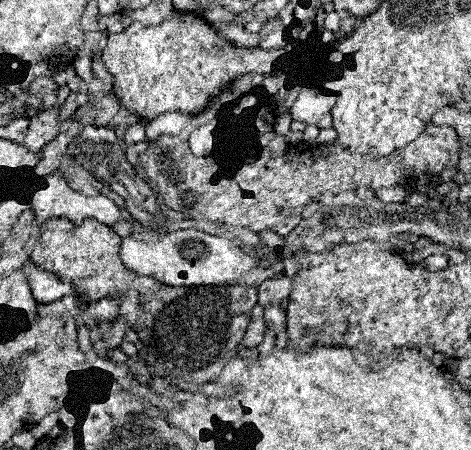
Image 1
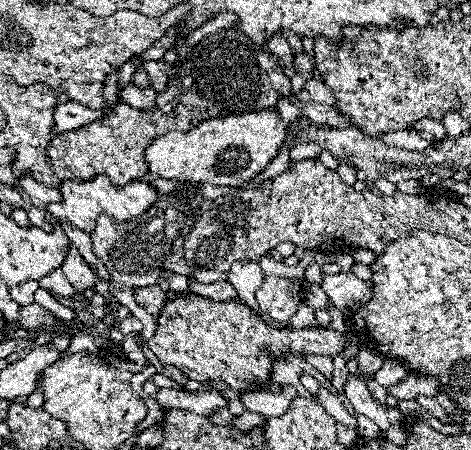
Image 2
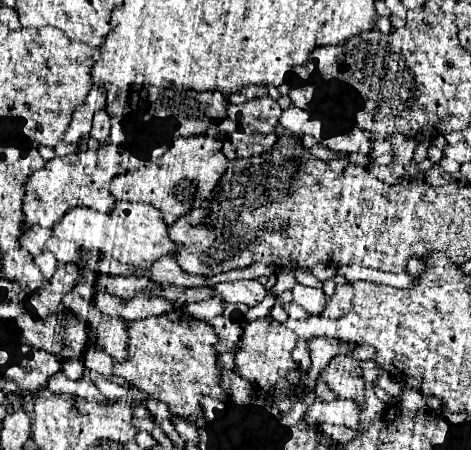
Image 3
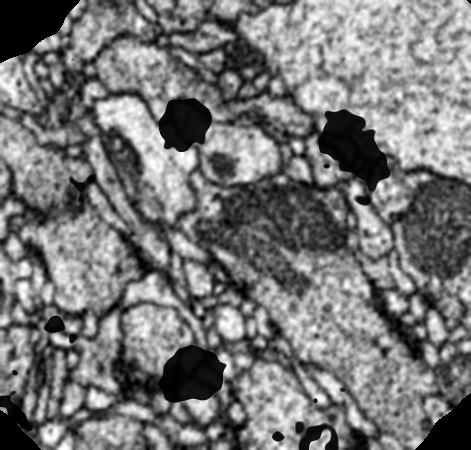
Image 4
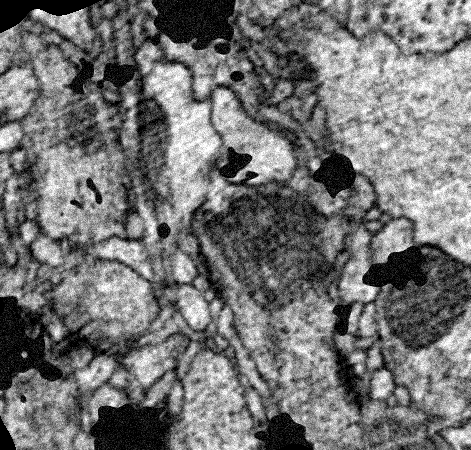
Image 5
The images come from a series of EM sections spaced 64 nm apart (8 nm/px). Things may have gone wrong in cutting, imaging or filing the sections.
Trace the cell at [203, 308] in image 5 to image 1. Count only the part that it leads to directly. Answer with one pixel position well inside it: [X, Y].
[313, 103]

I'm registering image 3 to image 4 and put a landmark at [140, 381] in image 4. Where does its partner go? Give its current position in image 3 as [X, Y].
[284, 402]

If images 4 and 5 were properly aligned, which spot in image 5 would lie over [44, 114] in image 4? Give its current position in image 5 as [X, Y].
[94, 55]

